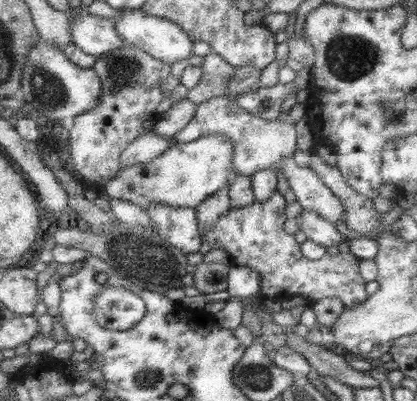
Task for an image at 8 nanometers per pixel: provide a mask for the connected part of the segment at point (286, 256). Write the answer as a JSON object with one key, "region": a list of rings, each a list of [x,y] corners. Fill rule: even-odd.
{"region":[[[275,189],[273,196],[263,202],[256,200],[241,208],[231,208],[227,213],[221,215],[211,228],[201,230],[200,241],[205,241],[209,249],[221,249],[227,253],[231,264],[245,265],[259,274],[260,291],[263,298],[288,299],[295,295],[300,295],[305,300],[312,302],[324,297],[336,297],[341,300],[344,307],[355,307],[358,303],[367,299],[368,293],[365,291],[365,280],[357,269],[357,258],[352,254],[337,253],[337,255],[325,254],[317,261],[309,261],[300,253],[299,244],[294,240],[293,235],[284,231],[286,203],[283,195]]]}

